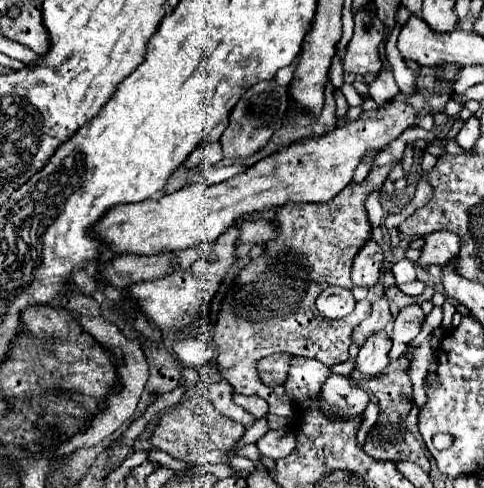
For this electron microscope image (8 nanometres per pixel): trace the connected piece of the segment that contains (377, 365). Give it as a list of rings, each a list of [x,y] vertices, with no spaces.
[[[382,331],[380,335],[374,335],[360,347],[360,353],[356,357],[356,369],[362,375],[382,375],[390,365],[390,357],[388,357],[390,347],[392,347],[392,341],[388,339],[386,331]]]

